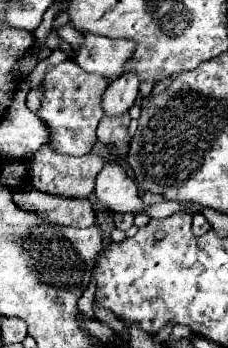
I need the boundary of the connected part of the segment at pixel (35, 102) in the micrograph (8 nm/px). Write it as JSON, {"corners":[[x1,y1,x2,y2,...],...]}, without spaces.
{"corners":[[43,86,31,88,31,90,29,90,29,96,27,96,27,106,29,106,29,110,39,112,39,108,41,108,41,98,43,98]]}

